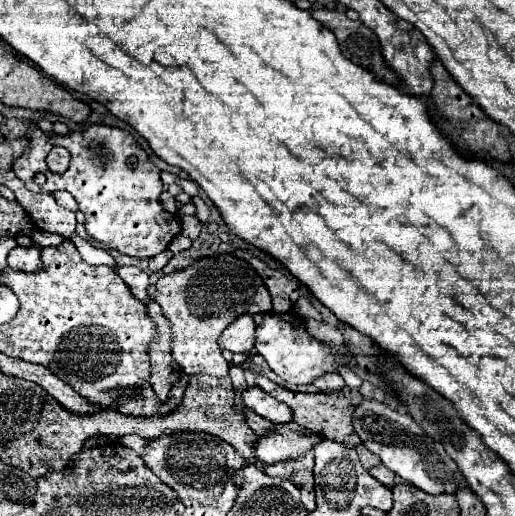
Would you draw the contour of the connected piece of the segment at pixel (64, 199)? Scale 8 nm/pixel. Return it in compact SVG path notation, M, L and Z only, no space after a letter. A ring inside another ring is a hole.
M55 191L55 193L51 193L53 197L55 197L55 201L59 203L59 205L63 205L63 207L67 207L67 209L71 209L71 211L77 211L77 203L73 201L73 197L67 193L67 191Z

